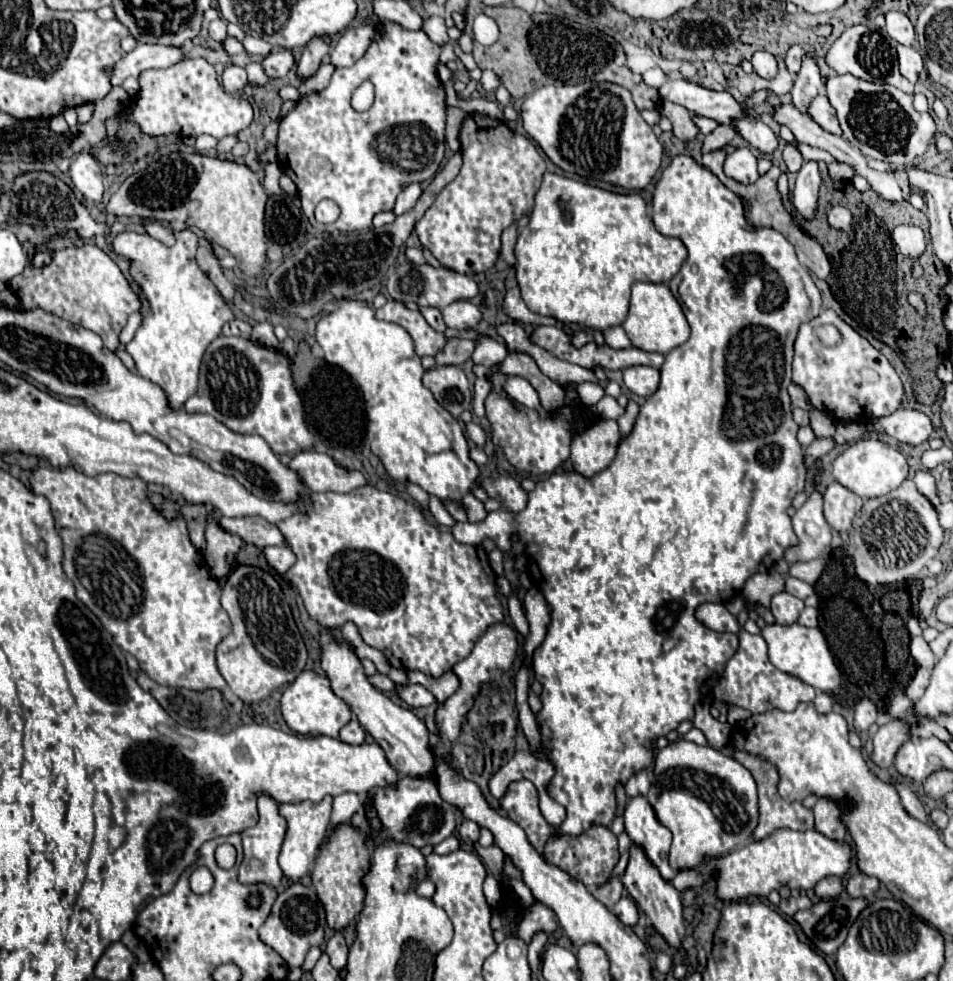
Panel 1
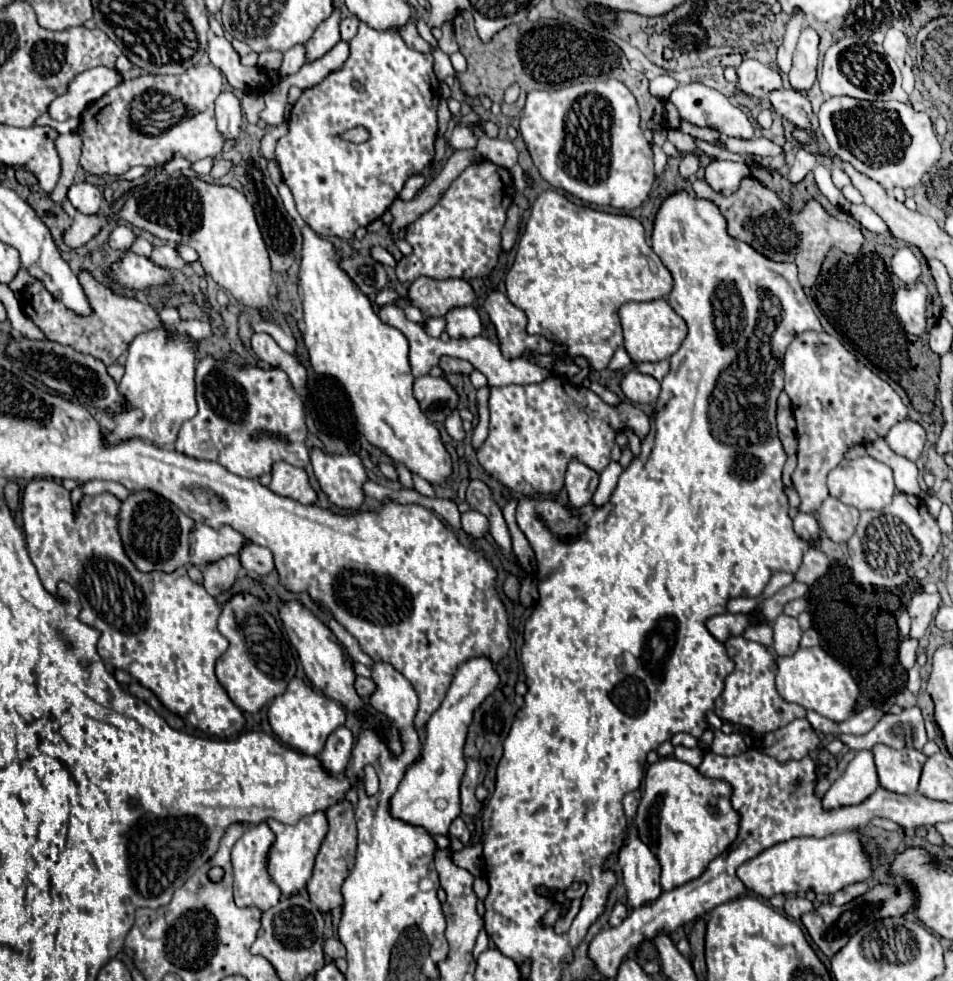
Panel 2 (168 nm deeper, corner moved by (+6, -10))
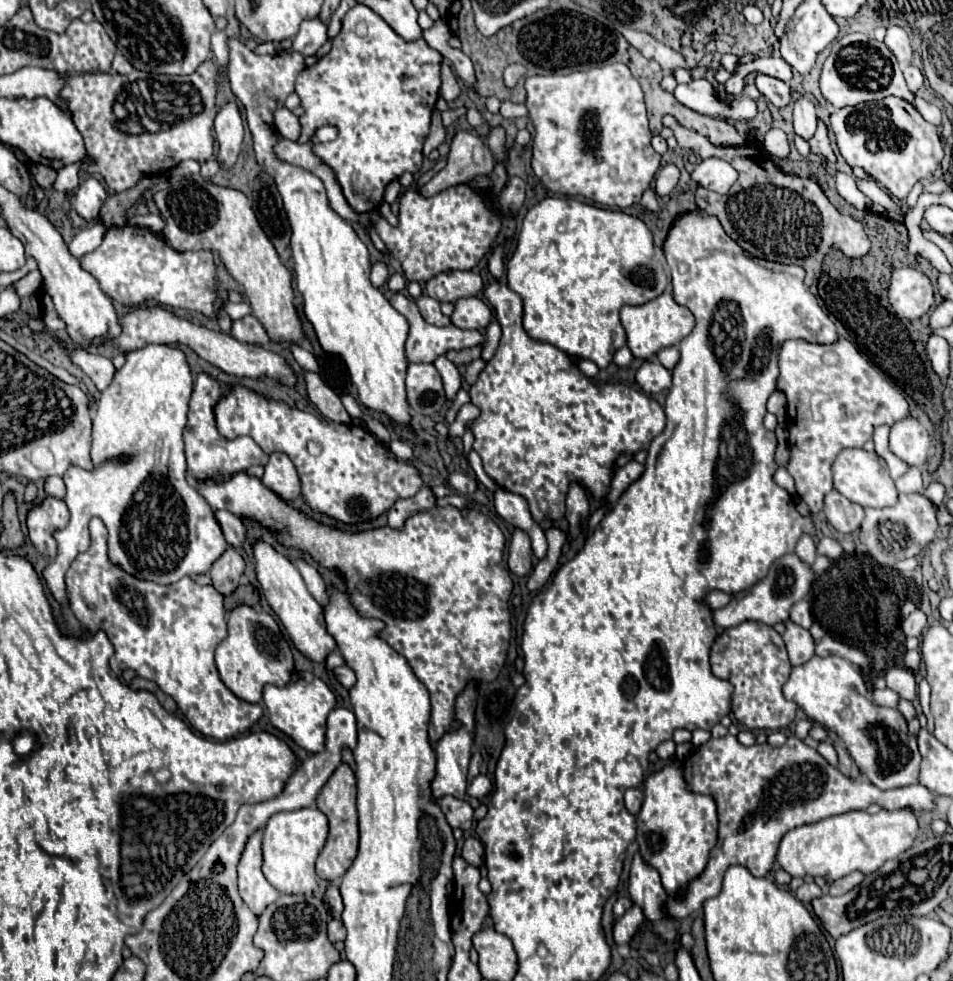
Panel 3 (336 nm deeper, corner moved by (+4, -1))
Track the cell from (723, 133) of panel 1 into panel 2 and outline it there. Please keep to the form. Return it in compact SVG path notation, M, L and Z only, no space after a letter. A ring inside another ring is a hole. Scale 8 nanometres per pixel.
M686 154L680 162L680 176L690 178L698 172L698 154Z

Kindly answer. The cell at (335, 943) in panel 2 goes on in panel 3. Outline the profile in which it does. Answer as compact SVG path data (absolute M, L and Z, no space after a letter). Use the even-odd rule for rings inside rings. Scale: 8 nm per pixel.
M332 919L332 921L328 923L328 939L330 939L332 943L346 939L346 929L342 927L342 921Z

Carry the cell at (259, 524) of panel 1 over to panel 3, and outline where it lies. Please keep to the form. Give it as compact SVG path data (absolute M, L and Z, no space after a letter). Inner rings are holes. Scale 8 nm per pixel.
M146 345L126 355L126 363L116 371L110 387L102 391L98 399L98 409L94 413L92 431L92 461L94 471L70 469L64 475L78 475L78 491L66 491L66 505L70 509L70 523L56 531L58 557L44 569L44 579L60 603L66 603L64 573L78 553L90 547L88 521L90 517L100 517L108 527L108 551L110 561L118 563L124 571L138 575L140 579L150 579L154 583L174 583L186 575L194 577L208 573L210 565L228 549L222 535L220 523L214 517L210 505L198 495L196 487L186 481L186 459L182 431L188 421L188 403L194 387L194 377L186 361L184 351L168 345ZM118 457L128 461L116 463Z

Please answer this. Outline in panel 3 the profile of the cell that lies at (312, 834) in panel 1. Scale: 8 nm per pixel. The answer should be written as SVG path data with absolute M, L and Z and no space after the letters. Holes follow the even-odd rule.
M302 807L296 811L280 811L274 813L262 837L262 871L264 877L280 891L280 893L296 893L304 895L318 887L318 877L314 873L314 863L318 853L322 851L328 835L328 819L318 807Z

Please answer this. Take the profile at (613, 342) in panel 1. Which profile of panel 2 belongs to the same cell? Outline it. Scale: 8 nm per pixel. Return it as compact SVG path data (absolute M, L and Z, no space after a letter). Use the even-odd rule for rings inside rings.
M618 348L616 350L616 354L612 356L612 360L610 360L610 370L624 370L624 368L628 368L628 366L632 366L632 360L630 360L630 356L626 354L626 350L624 348Z

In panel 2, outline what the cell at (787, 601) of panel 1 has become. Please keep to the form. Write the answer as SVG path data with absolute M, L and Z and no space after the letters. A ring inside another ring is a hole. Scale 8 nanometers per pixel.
M780 614L772 622L772 628L774 628L774 646L772 646L774 652L778 656L792 656L792 652L800 648L800 636L802 636L796 618Z

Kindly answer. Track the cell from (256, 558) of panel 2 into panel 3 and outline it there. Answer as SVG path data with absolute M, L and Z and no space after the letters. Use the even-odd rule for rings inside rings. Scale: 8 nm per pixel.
M216 511L216 519L226 535L228 545L234 549L242 549L248 541L248 533L246 533L244 523L236 515L232 515L230 511Z

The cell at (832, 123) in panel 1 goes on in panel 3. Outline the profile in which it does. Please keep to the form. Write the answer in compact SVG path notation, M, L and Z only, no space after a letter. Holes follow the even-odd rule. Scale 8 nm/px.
M756 75L756 87L758 91L776 107L786 107L792 99L792 89L788 83L768 77L768 75Z

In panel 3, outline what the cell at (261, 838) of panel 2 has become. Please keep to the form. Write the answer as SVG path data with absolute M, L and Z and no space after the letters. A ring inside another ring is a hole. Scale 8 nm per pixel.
M254 831L244 847L244 853L238 863L238 889L244 903L260 915L270 903L274 903L280 893L276 887L272 887L266 877L262 875L262 831Z

